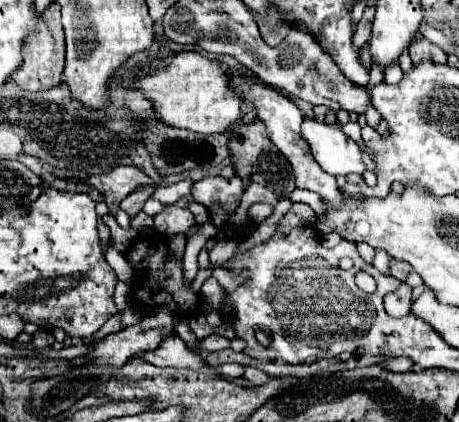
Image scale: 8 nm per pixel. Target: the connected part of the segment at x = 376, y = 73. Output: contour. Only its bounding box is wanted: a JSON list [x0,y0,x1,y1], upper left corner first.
[365,62,384,98]

